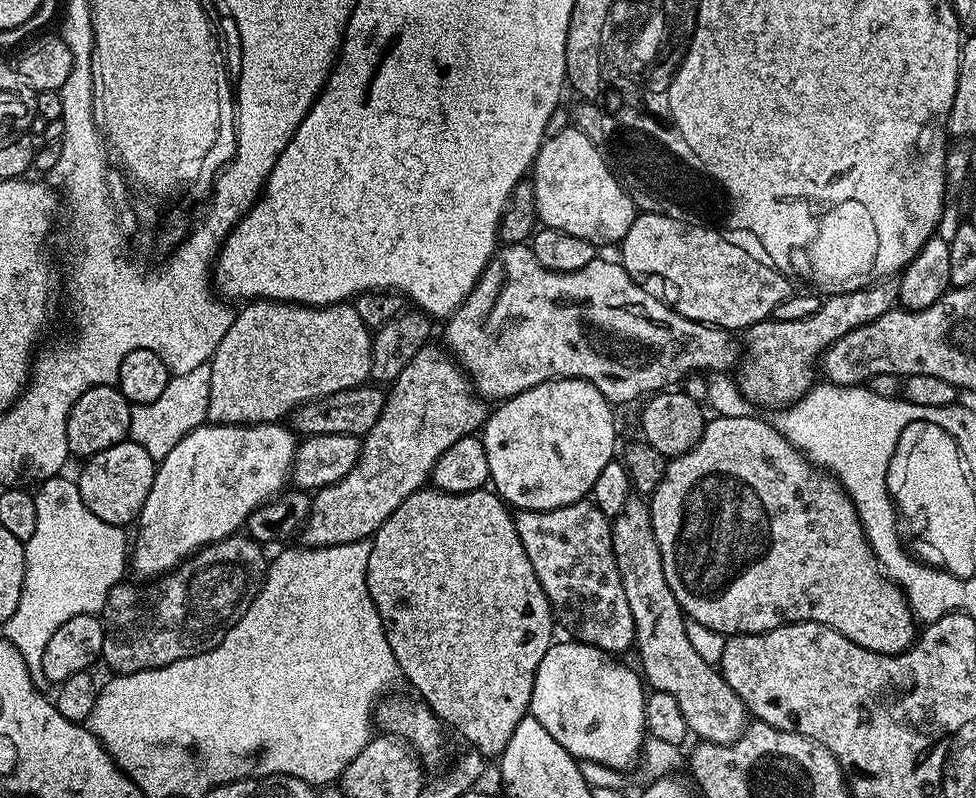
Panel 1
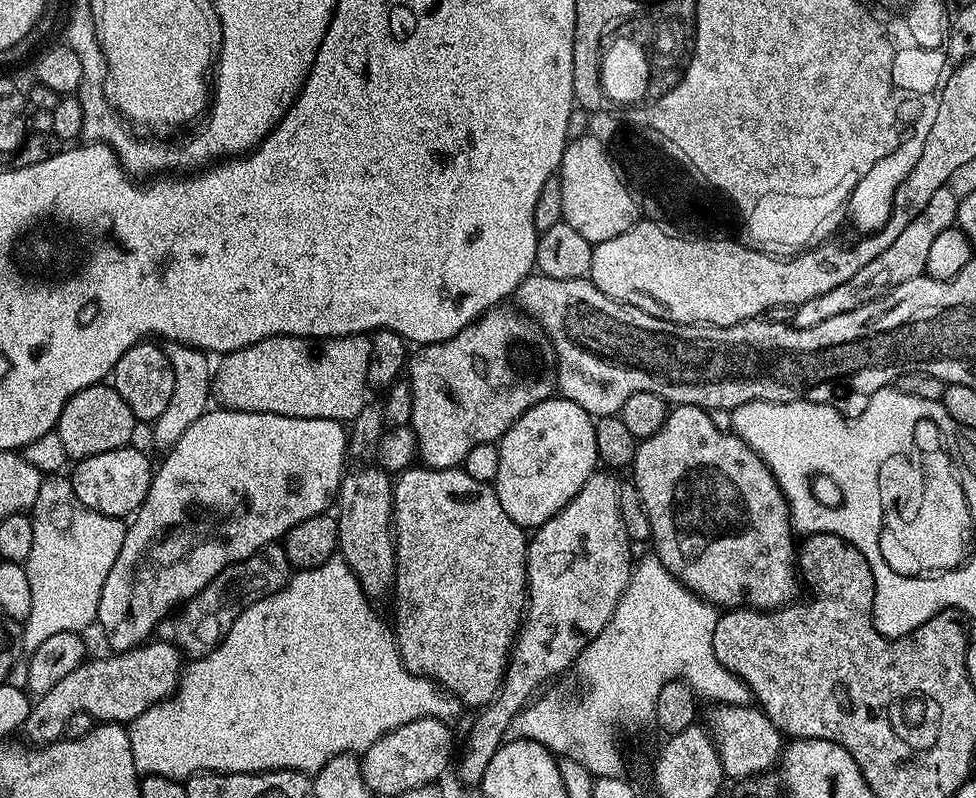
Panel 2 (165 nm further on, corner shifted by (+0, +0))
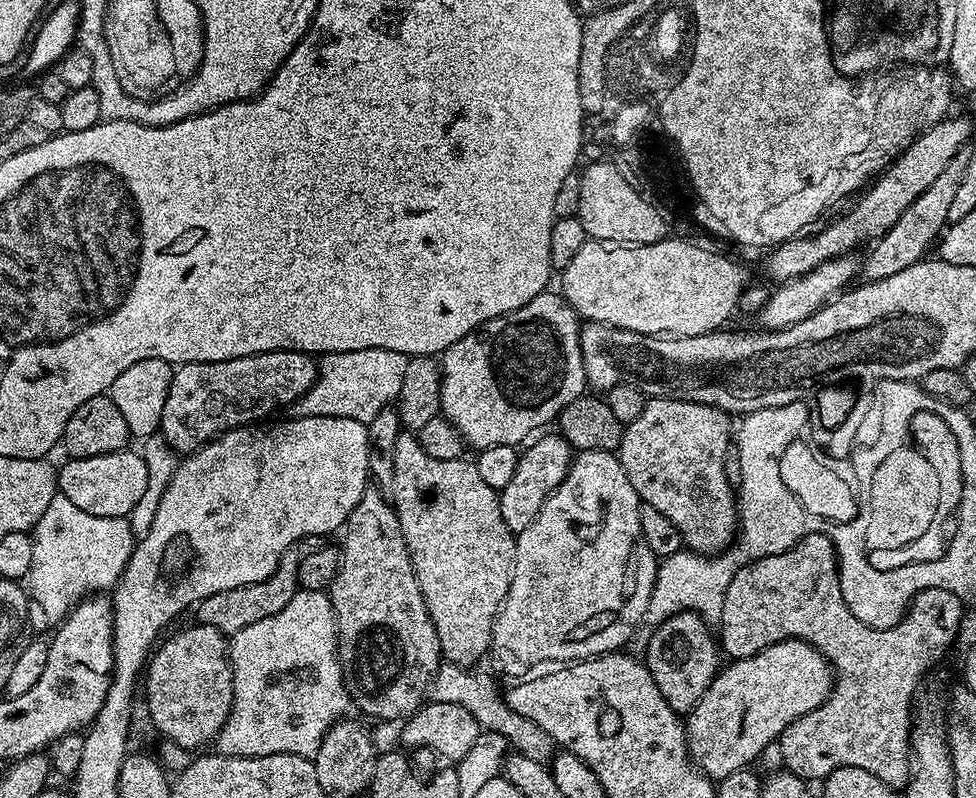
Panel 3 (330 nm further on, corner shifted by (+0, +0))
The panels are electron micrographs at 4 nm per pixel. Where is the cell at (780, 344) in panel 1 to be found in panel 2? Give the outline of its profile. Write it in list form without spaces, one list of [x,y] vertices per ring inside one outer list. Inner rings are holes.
[[[942,187],[934,190],[930,202],[922,209],[922,214],[902,230],[902,235],[891,244],[886,251],[878,254],[874,262],[862,266],[854,278],[842,282],[842,286],[834,286],[834,290],[827,294],[818,294],[818,298],[810,298],[810,302],[802,302],[795,309],[795,327],[818,326],[818,322],[826,322],[826,318],[838,318],[838,314],[846,314],[863,304],[869,304],[879,296],[884,296],[892,288],[902,286],[902,282],[910,282],[910,278],[918,278],[926,273],[926,257],[934,238],[942,234],[942,230],[953,227],[956,223],[956,211],[958,210],[958,198],[950,187]]]

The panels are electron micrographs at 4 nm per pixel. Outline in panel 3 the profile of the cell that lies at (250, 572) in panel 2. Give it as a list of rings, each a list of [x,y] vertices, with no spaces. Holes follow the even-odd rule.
[[[299,547],[288,548],[270,578],[262,578],[262,582],[254,582],[250,586],[234,586],[234,590],[210,594],[210,598],[195,605],[195,623],[214,626],[214,630],[231,634],[242,630],[242,626],[248,626],[250,622],[270,618],[270,614],[278,614],[278,610],[282,610],[282,606],[286,606],[286,602],[290,602],[290,598],[294,598],[298,591],[298,562],[301,555]]]

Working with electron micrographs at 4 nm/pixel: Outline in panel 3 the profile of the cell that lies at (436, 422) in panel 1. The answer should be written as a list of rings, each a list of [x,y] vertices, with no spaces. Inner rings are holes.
[[[545,290],[530,298],[526,306],[487,320],[473,332],[458,338],[458,342],[442,353],[438,360],[440,411],[455,426],[469,449],[479,450],[499,444],[523,445],[535,428],[551,420],[553,423],[567,404],[585,395],[580,325],[576,311],[563,295],[556,290]]]

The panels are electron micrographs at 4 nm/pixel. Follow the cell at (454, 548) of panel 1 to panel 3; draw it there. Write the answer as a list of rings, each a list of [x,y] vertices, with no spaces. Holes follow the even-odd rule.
[[[404,430],[401,431],[398,442],[394,442],[394,490],[390,500],[395,507],[398,522],[401,523],[402,534],[405,536],[405,544],[408,547],[409,556],[413,562],[413,569],[416,571],[418,586],[421,587],[426,610],[429,611],[434,629],[437,630],[443,659],[449,664],[475,665],[472,663],[475,660],[482,659],[487,652],[489,654],[492,648],[492,629],[495,626],[501,605],[508,593],[508,587],[512,581],[512,563],[516,557],[516,536],[506,526],[506,518],[502,518],[499,491],[486,486],[486,481],[482,478],[482,474],[478,474],[475,463],[471,459],[439,460],[438,458],[430,458],[430,454],[426,454],[426,450],[422,450],[419,439],[413,433]]]

